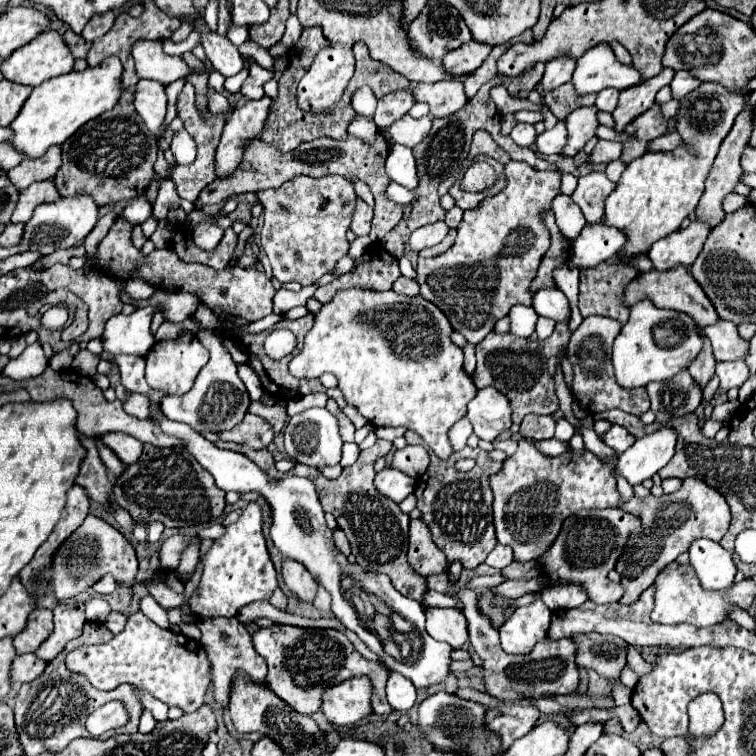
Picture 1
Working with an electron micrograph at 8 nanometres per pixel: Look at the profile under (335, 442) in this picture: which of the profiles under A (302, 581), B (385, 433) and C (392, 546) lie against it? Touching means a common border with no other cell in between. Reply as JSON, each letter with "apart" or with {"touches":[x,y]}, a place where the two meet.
{"A":"apart","B":"apart","C":{"touches":[307,465]}}

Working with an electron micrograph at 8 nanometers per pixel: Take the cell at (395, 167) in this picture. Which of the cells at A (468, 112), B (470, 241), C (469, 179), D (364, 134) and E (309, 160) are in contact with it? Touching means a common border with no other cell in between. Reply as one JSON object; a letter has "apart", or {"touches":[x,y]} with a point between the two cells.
{"A":{"touches":[416,169]},"B":"apart","C":"apart","D":"apart","E":{"touches":[384,165]}}

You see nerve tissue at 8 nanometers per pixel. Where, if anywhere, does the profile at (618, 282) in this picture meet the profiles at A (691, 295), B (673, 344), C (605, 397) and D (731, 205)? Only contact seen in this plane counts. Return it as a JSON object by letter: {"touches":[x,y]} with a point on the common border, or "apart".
{"A":{"touches":[625,290]},"B":{"touches":[628,315]},"C":{"touches":[606,316]},"D":"apart"}

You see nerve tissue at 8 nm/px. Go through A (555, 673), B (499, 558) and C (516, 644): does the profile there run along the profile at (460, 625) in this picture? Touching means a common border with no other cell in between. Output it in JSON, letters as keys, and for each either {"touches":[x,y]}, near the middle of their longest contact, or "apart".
{"A":{"touches":[467,624]},"B":"apart","C":"apart"}

